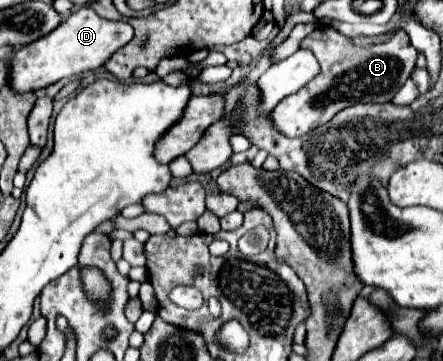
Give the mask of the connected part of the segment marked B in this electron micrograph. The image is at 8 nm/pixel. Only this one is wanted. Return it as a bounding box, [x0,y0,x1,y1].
[272,24,418,136]

